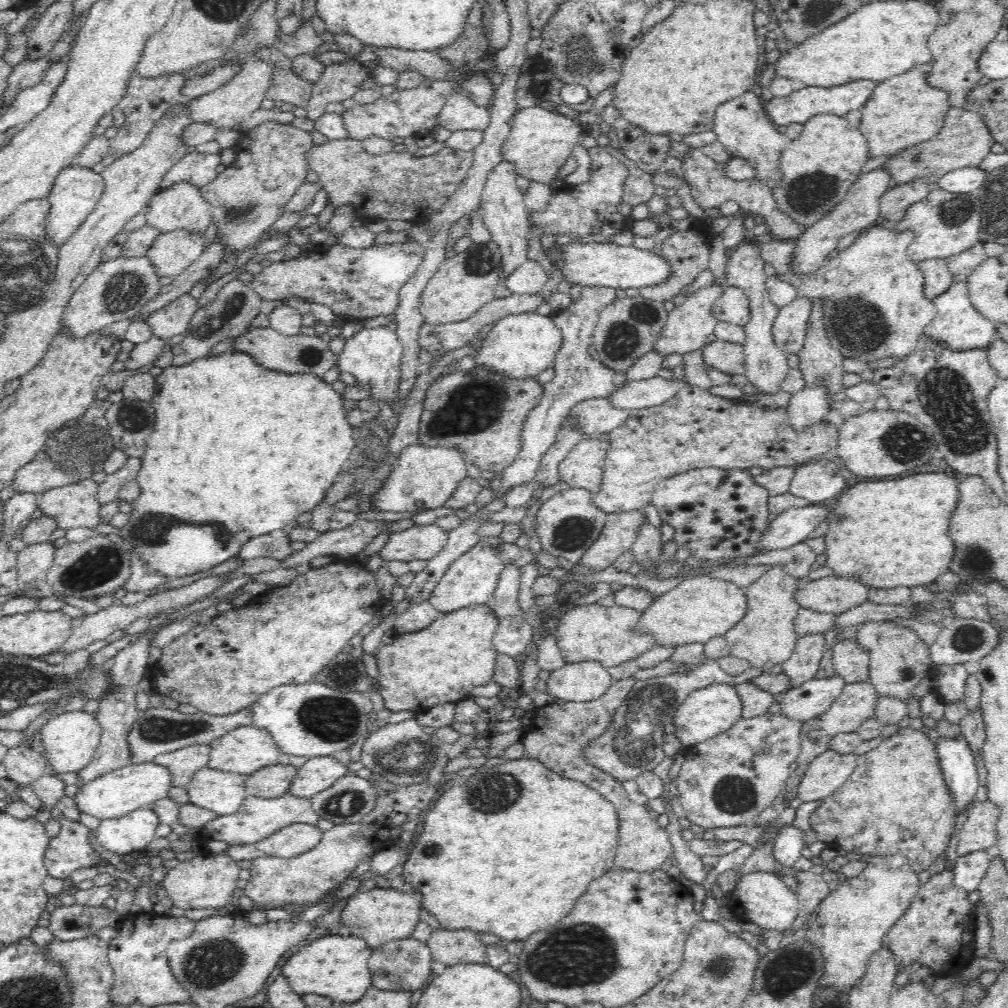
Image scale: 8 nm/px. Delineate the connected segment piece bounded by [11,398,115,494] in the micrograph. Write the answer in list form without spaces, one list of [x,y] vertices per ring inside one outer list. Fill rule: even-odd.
[[[109,398],[94,399],[88,410],[78,418],[66,422],[47,440],[46,446],[27,465],[16,472],[12,482],[14,492],[43,493],[58,486],[66,486],[92,479],[103,472],[103,464],[115,449],[105,417],[112,402]]]

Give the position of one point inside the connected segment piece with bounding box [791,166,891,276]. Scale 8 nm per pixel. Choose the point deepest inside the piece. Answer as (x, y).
(860, 209)

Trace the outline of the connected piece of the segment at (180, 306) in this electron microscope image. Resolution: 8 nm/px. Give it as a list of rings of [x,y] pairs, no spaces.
[[[186,293],[153,312],[145,320],[152,328],[153,336],[160,339],[171,339],[188,330],[192,315],[197,308],[197,300],[190,293]]]

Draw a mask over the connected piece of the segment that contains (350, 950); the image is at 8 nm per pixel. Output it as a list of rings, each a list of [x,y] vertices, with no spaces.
[[[355,934],[350,936],[323,936],[306,944],[304,948],[290,956],[283,966],[282,974],[296,994],[319,994],[338,1002],[356,1002],[372,987],[372,977],[368,960],[372,948]]]

